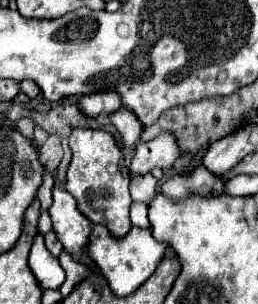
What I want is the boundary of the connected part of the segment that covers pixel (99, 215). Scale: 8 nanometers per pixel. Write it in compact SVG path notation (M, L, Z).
M77 128L69 136L69 146L73 152L71 164L67 168L65 188L75 196L81 212L93 224L105 224L115 238L125 236L131 228L129 220L129 168L125 164L123 152L117 146L115 138L105 130L95 128Z

